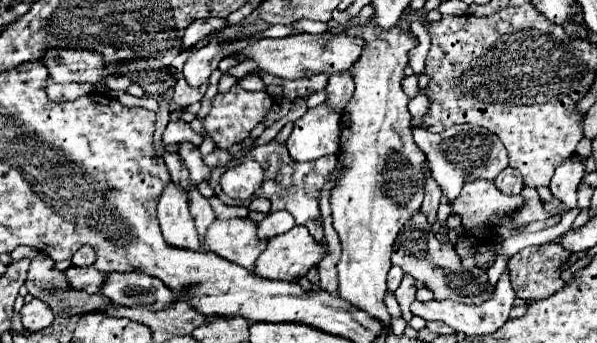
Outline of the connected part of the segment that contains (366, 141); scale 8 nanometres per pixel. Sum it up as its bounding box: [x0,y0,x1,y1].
[331,18,425,324]

